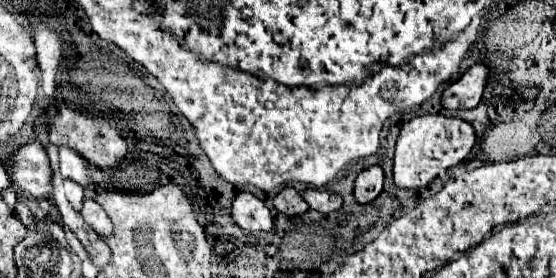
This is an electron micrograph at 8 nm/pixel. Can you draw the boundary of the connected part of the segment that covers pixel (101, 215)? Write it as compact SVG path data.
M84 199L84 207L80 211L80 215L84 217L84 221L100 235L100 237L110 237L112 233L112 225L110 219L106 217L106 211L92 199Z

